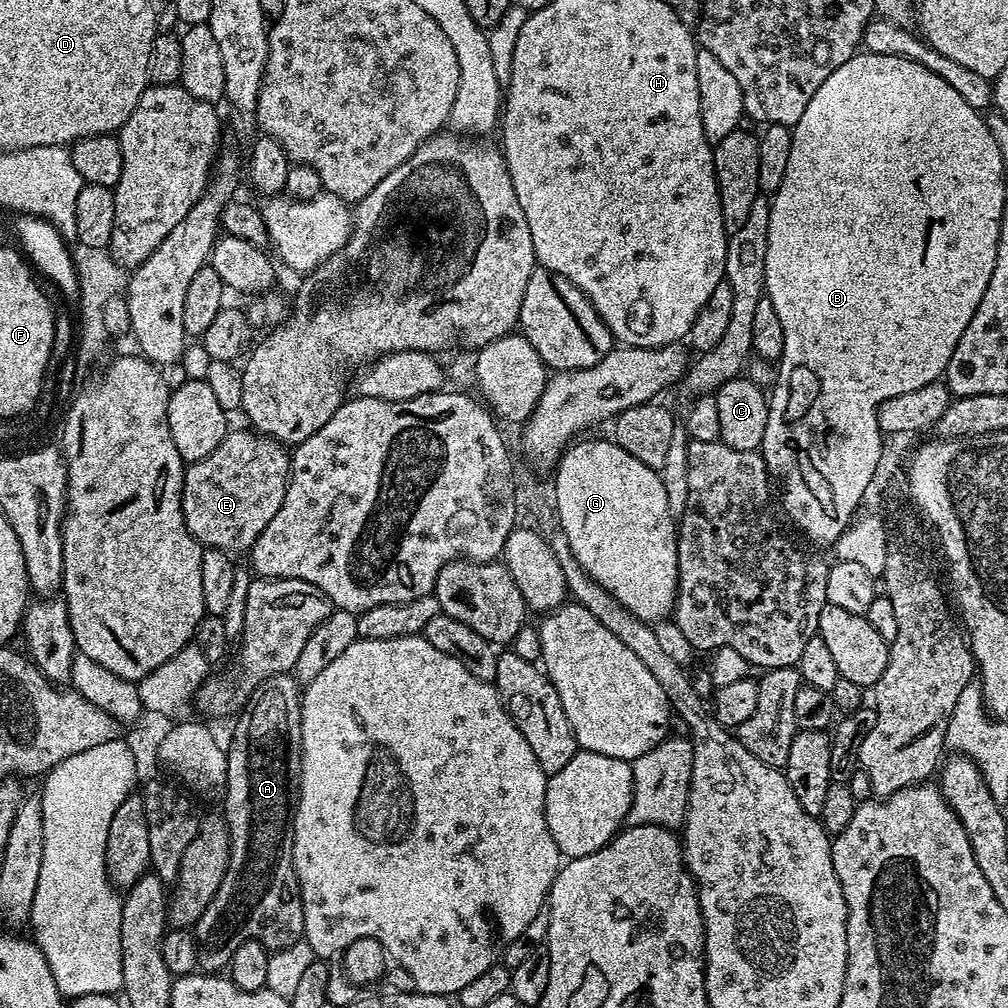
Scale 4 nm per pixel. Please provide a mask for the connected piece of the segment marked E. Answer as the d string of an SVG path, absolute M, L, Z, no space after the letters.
M229 430L220 445L210 454L206 454L206 458L193 460L185 467L180 509L188 533L204 548L217 548L229 554L247 553L258 538L258 534L262 534L262 530L270 526L270 518L278 514L282 498L286 498L290 471L289 449L280 445L274 438L261 436L255 430L247 431Z

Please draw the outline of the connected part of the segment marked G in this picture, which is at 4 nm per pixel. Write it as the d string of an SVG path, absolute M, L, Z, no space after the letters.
M611 439L583 440L573 443L554 469L554 511L558 527L566 534L570 550L574 550L574 558L578 558L582 570L630 610L630 614L649 622L667 620L676 606L678 520L670 514L660 473L650 466L642 466L638 458L630 458L630 454Z

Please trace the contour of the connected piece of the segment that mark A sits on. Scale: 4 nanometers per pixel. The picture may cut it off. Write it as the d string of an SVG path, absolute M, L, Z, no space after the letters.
M283 672L277 676L272 676L268 680L253 687L242 711L235 717L236 729L232 732L232 741L226 744L228 753L228 773L226 782L228 783L222 789L224 796L224 808L222 807L222 818L228 823L228 833L230 834L230 862L226 866L226 876L222 878L222 886L218 886L218 894L206 906L206 914L198 918L194 926L194 935L196 938L196 949L198 950L198 968L204 974L220 974L225 971L232 963L234 950L242 946L242 942L257 939L264 928L262 943L265 948L273 953L282 951L286 947L294 946L302 940L304 934L304 907L300 901L300 883L296 881L296 871L292 865L292 818L296 814L296 801L298 799L298 781L300 778L300 739L302 730L300 729L300 702L302 699L302 685L295 675Z

